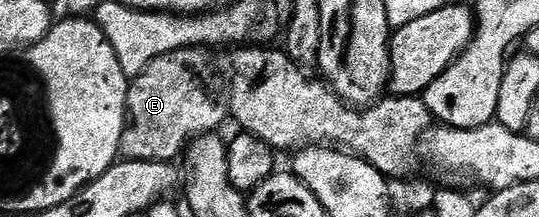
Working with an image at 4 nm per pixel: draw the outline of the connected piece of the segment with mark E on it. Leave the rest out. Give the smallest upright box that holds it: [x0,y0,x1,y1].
[120,47,227,162]

